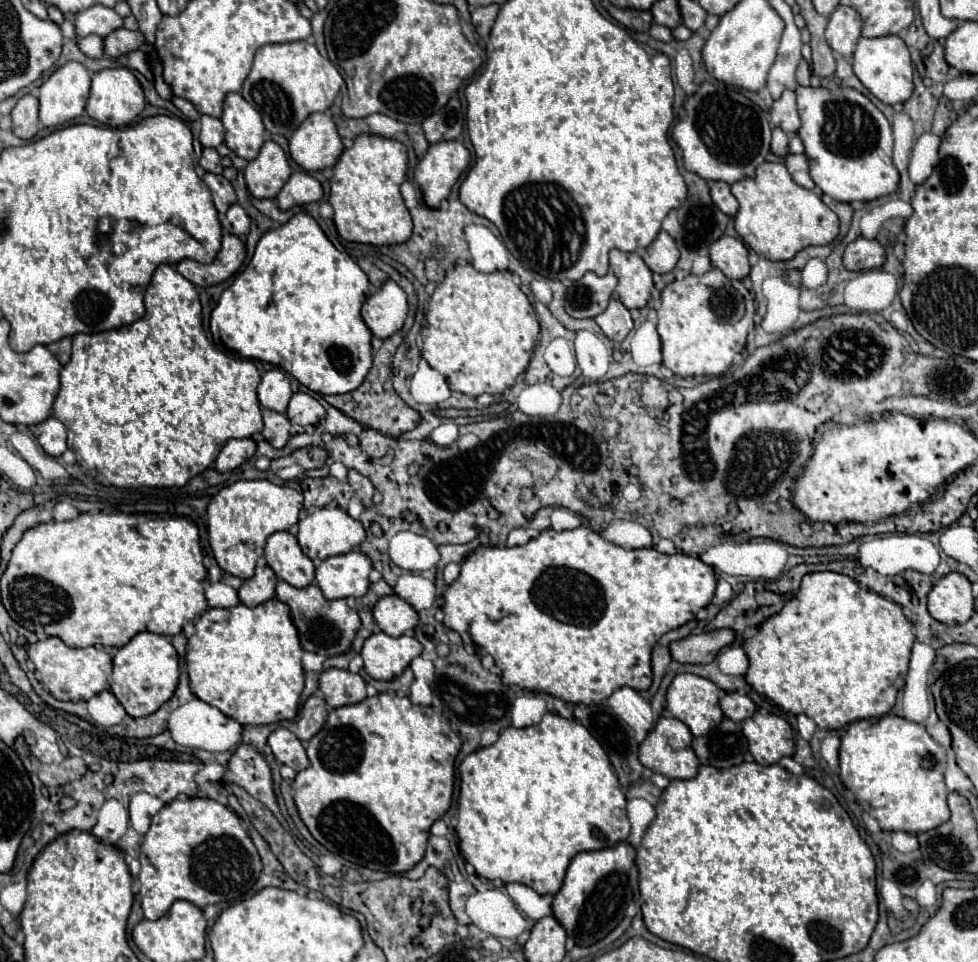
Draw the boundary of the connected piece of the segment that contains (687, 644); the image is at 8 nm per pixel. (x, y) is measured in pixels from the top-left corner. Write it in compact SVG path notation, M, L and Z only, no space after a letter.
M713 630L707 634L697 634L697 636L687 636L683 640L671 642L671 658L681 664L709 664L715 660L717 652L723 650L733 642L735 634L733 630Z

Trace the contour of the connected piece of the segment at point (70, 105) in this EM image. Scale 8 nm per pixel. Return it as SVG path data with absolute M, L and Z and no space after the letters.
M79 62L57 68L43 84L39 94L39 120L43 126L61 126L83 114L89 96L91 74Z

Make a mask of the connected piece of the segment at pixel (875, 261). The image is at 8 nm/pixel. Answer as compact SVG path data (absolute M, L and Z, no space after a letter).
M857 238L845 248L843 254L843 266L847 266L847 270L879 268L883 262L885 262L885 250L877 240Z

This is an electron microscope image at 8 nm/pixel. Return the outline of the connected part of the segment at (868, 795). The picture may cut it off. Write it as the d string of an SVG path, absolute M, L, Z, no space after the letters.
M893 714L851 722L841 738L839 768L843 784L883 830L919 834L949 818L947 788L943 782L945 748L917 722Z

